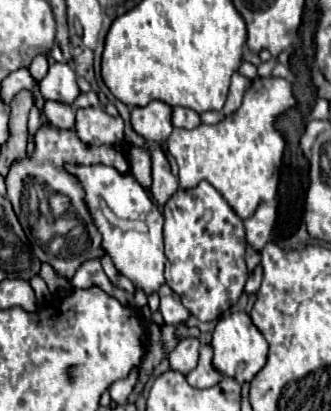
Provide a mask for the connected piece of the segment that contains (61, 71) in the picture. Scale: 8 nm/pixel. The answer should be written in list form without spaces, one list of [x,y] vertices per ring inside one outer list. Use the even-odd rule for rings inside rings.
[[[66,62],[52,64],[48,74],[40,82],[40,92],[46,100],[54,100],[54,102],[72,106],[74,100],[80,96],[74,68]]]

